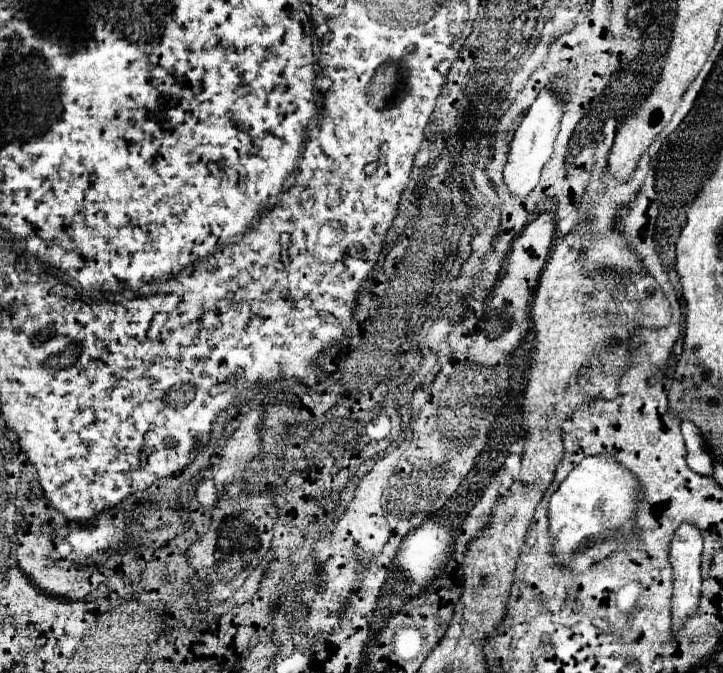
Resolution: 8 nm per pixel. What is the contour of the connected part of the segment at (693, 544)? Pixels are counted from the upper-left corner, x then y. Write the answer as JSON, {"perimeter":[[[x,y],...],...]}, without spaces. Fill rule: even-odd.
{"perimeter":[[[682,522],[680,528],[674,532],[674,538],[670,542],[670,564],[672,564],[672,574],[674,574],[674,588],[672,588],[672,622],[674,628],[680,628],[690,614],[696,612],[698,600],[700,600],[700,554],[702,554],[702,534],[700,528]]]}

